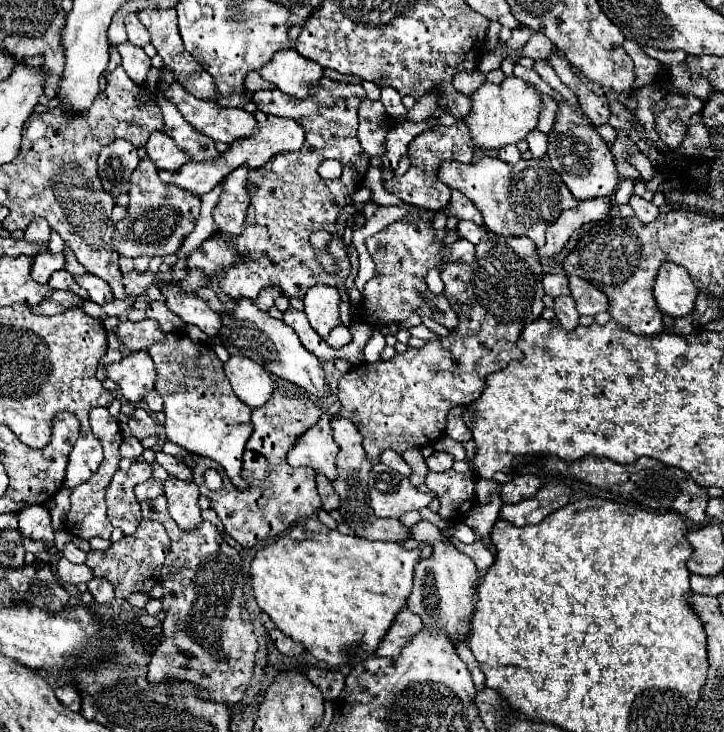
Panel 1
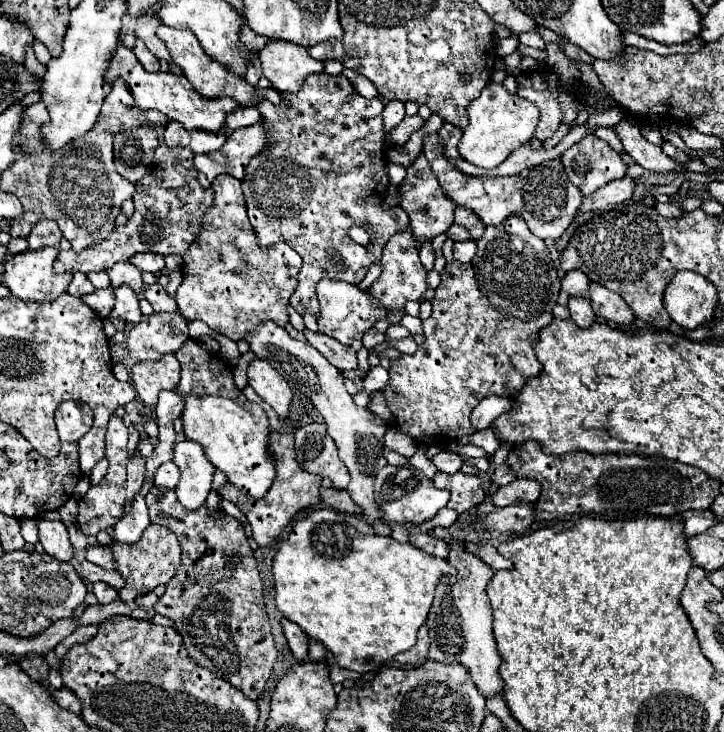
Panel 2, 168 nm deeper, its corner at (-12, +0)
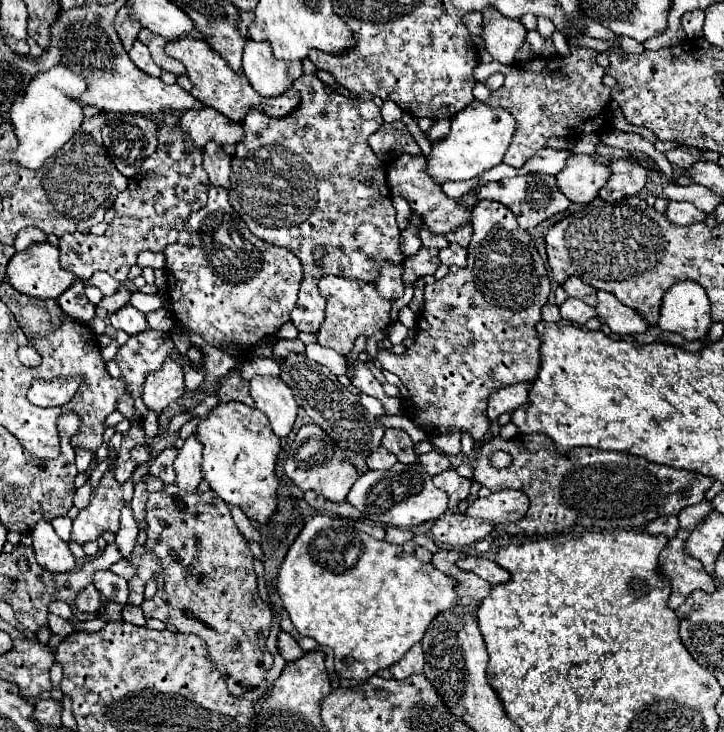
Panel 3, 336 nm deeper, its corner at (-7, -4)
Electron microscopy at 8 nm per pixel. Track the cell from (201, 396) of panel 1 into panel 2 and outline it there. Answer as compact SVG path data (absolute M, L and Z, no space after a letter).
M186 340L184 348L176 352L176 358L182 364L182 378L176 392L186 400L182 412L186 438L204 446L208 460L226 474L232 486L252 498L264 498L276 476L274 456L268 450L270 426L266 412L256 402L248 402L234 386L230 366L220 356L206 352L196 340Z

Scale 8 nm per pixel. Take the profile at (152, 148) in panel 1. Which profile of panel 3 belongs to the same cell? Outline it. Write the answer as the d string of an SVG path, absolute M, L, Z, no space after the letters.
M213 108L183 112L179 128L197 148L203 148L209 140L217 144L237 144L243 138L241 124L229 124L229 120Z

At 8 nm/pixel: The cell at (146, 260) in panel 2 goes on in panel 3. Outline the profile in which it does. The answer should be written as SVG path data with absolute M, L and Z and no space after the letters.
M141 252L137 256L137 266L139 268L163 268L165 264L165 254L163 252Z

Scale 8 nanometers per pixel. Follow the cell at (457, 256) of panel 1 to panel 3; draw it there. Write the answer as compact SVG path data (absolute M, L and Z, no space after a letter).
M449 244L449 248L445 250L439 250L439 258L443 264L447 266L459 266L459 268L465 268L465 260L467 260L467 252L463 246L457 246L457 244Z

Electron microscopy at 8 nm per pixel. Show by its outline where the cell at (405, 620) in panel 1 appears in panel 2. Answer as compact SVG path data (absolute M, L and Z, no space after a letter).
M424 624L424 626L418 630L418 640L416 640L416 644L414 644L410 650L406 650L406 652L394 656L394 660L400 662L400 664L420 666L420 664L424 664L424 662L428 660L428 648L430 648L430 638L428 638L428 626Z

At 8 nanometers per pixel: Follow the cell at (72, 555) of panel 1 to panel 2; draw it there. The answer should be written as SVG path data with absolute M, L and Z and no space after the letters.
M90 546L86 550L86 560L92 564L98 564L106 570L116 570L116 562L112 558L112 550L108 546Z

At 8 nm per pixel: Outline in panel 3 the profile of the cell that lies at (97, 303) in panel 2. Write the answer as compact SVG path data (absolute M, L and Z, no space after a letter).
M121 286L121 290L119 292L115 292L113 296L105 296L97 306L101 306L101 308L105 308L107 312L117 312L123 304L127 304L129 302L129 290L125 290L123 286Z

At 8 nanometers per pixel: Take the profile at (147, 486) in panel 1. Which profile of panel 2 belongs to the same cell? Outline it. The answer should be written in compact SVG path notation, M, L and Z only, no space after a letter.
M166 462L158 468L156 476L154 476L154 486L160 486L160 488L176 488L180 480L180 472L178 472L178 466L174 462Z

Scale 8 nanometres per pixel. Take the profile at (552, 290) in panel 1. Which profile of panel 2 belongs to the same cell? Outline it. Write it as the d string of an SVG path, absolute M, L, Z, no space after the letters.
M572 270L572 272L566 272L566 276L562 278L562 290L568 292L570 296L582 296L582 298L588 298L588 276L580 270Z

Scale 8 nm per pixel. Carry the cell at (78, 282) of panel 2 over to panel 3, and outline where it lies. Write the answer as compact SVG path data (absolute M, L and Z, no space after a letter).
M77 280L71 288L67 288L67 292L63 292L57 300L59 300L59 306L63 308L63 312L73 316L79 322L89 322L95 314L95 306L87 300L81 280Z

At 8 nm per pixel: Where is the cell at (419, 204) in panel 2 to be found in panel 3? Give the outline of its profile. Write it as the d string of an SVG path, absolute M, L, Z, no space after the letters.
M411 212L407 228L401 230L401 252L405 254L405 258L415 256L415 252L421 248L421 242L419 242L421 228L423 228L423 224L419 224L419 216L415 216L415 212Z

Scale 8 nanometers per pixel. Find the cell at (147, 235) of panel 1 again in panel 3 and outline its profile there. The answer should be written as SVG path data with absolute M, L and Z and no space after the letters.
M167 114L159 128L159 146L151 158L147 158L141 170L129 180L125 192L121 192L113 204L115 220L109 224L103 236L93 234L65 234L59 240L61 268L73 272L77 278L87 280L95 270L105 270L117 280L127 280L129 268L135 264L137 254L143 250L163 252L167 244L175 244L179 232L187 224L187 216L207 204L209 180L203 172L203 150L195 148L191 140L179 130L179 118Z

